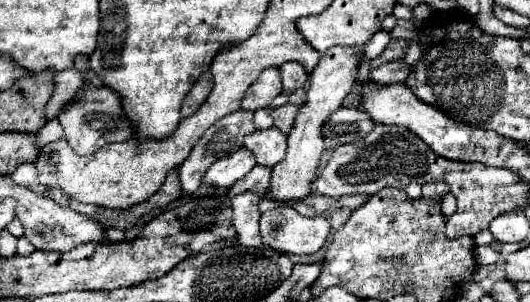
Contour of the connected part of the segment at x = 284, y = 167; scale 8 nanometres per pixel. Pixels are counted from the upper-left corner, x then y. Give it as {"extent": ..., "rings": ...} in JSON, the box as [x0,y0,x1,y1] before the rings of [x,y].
{"extent":[270,45,364,203],"rings":[[[364,45],[356,49],[346,49],[346,47],[332,47],[324,55],[320,55],[318,65],[310,73],[310,89],[308,89],[308,99],[300,107],[300,113],[296,117],[294,129],[288,135],[288,153],[282,163],[272,167],[272,179],[270,179],[270,195],[272,199],[280,203],[298,203],[304,201],[308,195],[312,195],[312,181],[316,179],[316,169],[320,155],[324,151],[324,141],[322,141],[322,125],[326,123],[328,115],[336,111],[344,97],[350,93],[350,89],[356,85],[358,79],[358,67],[364,57]]]}

